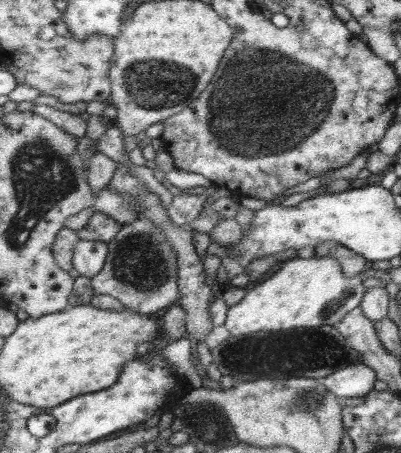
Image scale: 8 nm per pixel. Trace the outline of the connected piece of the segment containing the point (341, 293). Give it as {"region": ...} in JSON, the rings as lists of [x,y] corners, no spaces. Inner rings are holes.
{"region":[[[297,256],[286,261],[276,275],[257,284],[236,305],[228,308],[225,327],[231,337],[239,338],[256,331],[279,332],[296,327],[334,326],[360,305],[364,294],[361,275],[346,277],[331,257],[300,259]]]}

